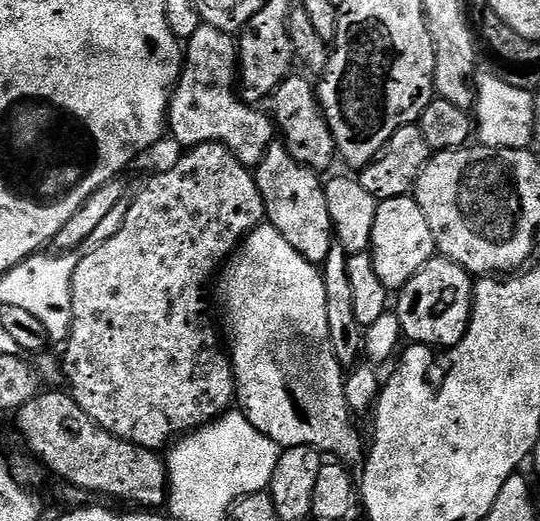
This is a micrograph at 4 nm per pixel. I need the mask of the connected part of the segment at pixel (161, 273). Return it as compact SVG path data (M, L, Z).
M199 144L196 148L187 149L183 154L185 156L177 164L172 164L165 172L150 177L148 185L130 200L126 218L114 238L81 255L78 270L74 270L72 279L72 329L66 341L68 349L64 352L64 360L62 359L66 380L68 376L67 387L70 389L70 395L99 428L105 428L110 434L128 440L138 448L153 450L160 450L160 447L163 449L177 438L212 423L233 407L236 381L232 375L232 362L229 353L220 349L216 328L208 317L208 300L204 297L204 291L207 288L209 291L218 269L240 247L241 240L266 220L264 199L256 185L255 175L240 163L240 159L225 144Z

